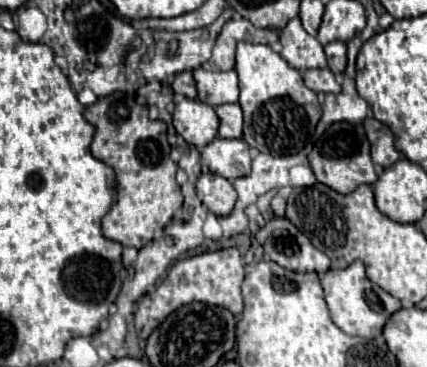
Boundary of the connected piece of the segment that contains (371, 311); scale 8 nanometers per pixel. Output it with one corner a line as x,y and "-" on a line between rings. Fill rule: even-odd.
354,260
348,268
344,270
328,270
322,278
320,284
324,288
326,304
332,316
332,322
346,334
350,336
362,336
362,338
376,338
382,334
382,328
386,320
400,310
400,300
390,296
388,292
374,288
372,282
364,274
364,264
360,260

